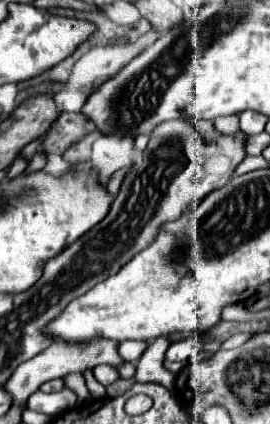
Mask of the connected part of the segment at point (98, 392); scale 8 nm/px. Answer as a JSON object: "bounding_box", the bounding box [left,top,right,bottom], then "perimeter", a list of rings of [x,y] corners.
{"bounding_box":[84,370,106,399],"perimeter":[[[88,370],[88,372],[84,372],[84,378],[86,386],[88,390],[91,391],[91,396],[94,399],[102,399],[106,397],[106,389],[95,379],[93,371]]]}

